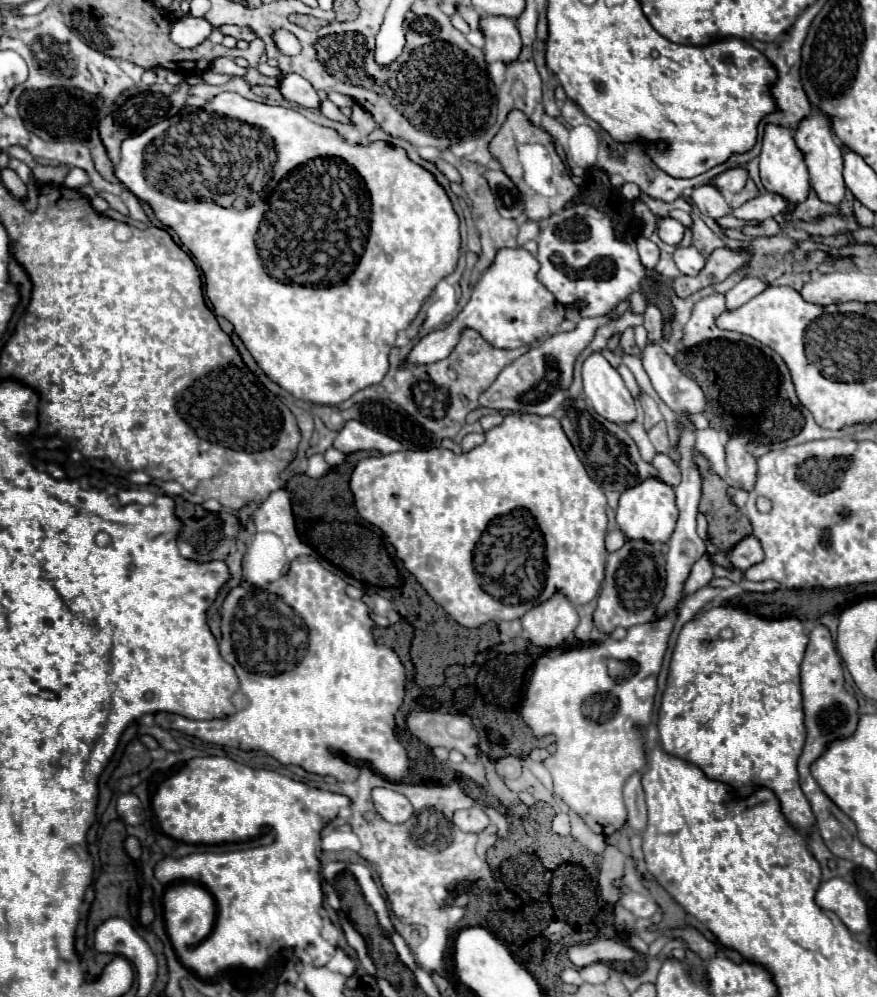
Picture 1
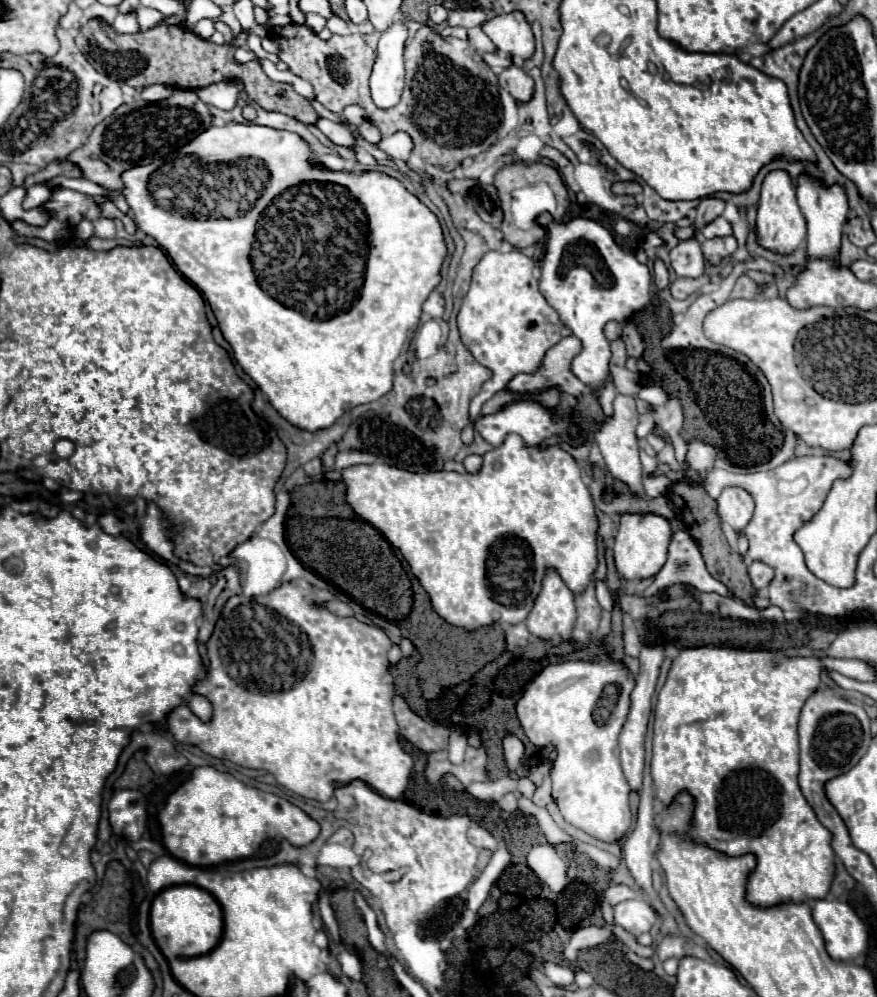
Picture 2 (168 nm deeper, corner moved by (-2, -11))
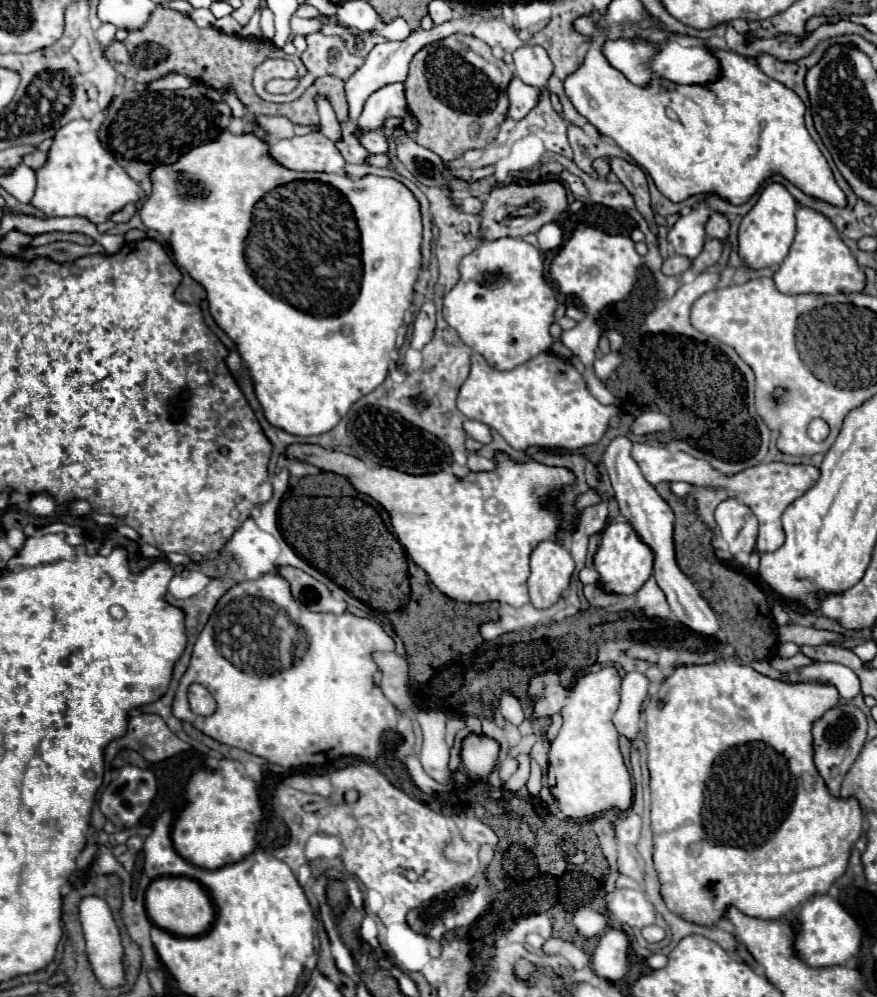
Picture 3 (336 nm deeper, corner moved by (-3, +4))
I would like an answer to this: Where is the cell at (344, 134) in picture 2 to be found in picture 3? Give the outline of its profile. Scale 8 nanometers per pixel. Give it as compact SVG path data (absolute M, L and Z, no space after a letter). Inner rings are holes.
M373 131L373 133L361 135L359 141L363 143L365 149L369 149L369 151L375 153L375 155L377 155L377 153L389 153L389 141L387 141L387 137L383 137L383 133Z

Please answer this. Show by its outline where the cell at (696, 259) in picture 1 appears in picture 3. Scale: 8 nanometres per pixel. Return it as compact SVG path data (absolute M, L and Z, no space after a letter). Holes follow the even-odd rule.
M699 203L689 215L679 217L679 221L669 229L667 241L673 245L675 253L695 259L705 243L705 223L709 219L709 209L705 203Z

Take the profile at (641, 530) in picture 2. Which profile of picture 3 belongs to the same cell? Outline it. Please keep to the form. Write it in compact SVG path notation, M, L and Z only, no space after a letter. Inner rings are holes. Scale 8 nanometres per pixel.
M613 521L607 525L607 529L601 533L601 543L597 553L593 555L593 567L599 573L597 585L607 595L635 595L643 583L651 577L653 571L653 553L647 545L639 541L635 531L631 531L631 525L625 521Z

